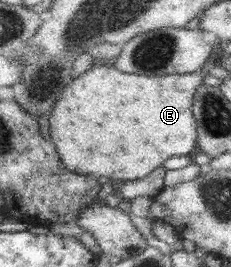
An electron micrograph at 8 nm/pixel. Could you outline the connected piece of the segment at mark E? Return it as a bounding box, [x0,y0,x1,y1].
[52,62,208,181]

